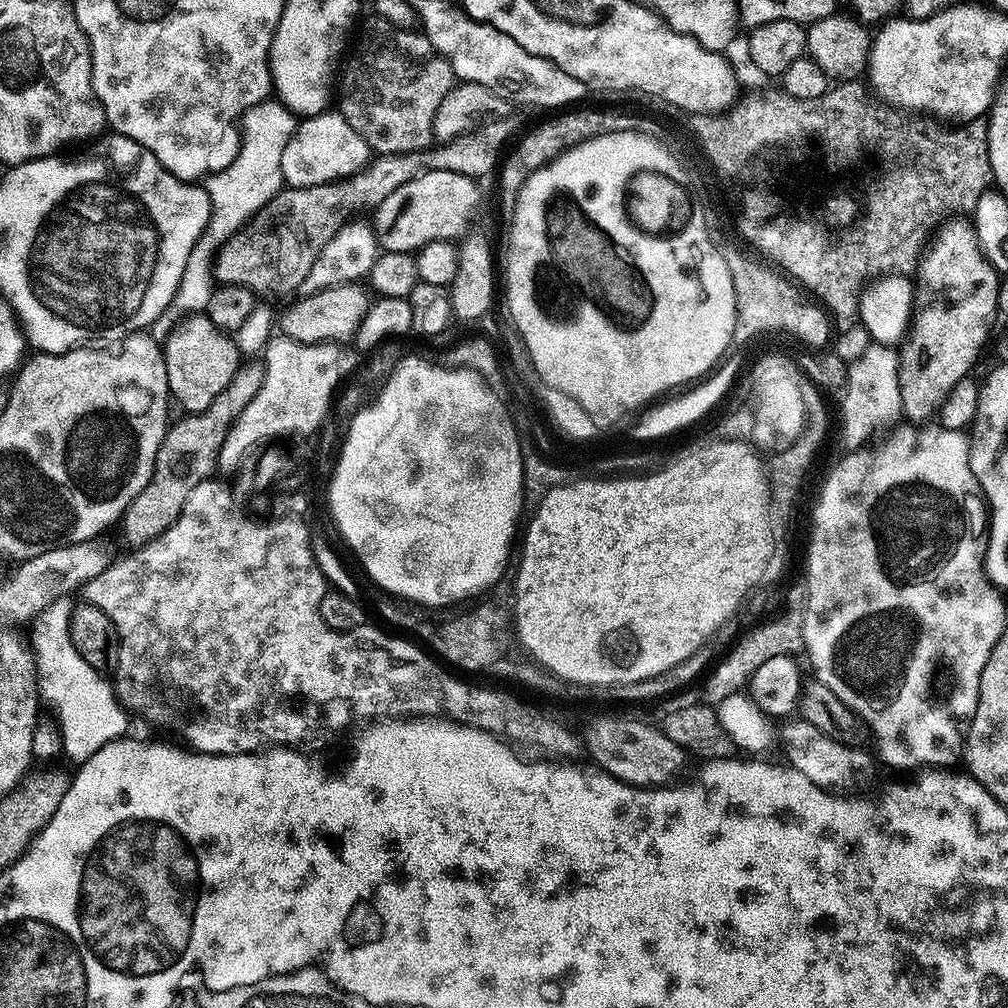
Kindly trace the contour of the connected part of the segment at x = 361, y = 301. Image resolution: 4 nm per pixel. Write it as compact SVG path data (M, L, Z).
M357 283L337 284L318 294L301 297L282 316L278 326L281 333L302 345L317 346L320 342L346 342L355 337L370 307L370 297Z

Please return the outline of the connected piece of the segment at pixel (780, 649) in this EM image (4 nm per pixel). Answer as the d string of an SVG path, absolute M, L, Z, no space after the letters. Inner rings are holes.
M794 598L788 607L788 616L783 620L762 625L759 631L752 632L752 635L743 640L743 643L736 648L727 661L715 662L714 667L707 673L709 676L708 681L704 684L703 699L713 706L719 706L723 700L735 696L741 691L740 684L747 685L751 681L754 670L758 670L758 666L762 666L762 662L767 662L769 658L791 656L799 653L803 647L804 605L799 599Z

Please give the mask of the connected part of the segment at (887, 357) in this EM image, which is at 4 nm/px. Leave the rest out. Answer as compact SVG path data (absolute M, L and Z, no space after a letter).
M873 342L862 358L851 361L847 367L848 379L842 388L844 401L840 404L840 440L845 449L860 450L879 428L891 429L901 419L898 386L900 357L895 347Z

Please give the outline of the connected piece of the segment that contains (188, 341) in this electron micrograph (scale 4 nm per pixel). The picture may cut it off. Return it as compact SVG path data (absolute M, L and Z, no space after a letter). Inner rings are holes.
M207 314L185 317L163 341L162 351L168 391L171 399L184 407L185 413L204 412L234 378L242 365L242 357L231 335L216 328Z

